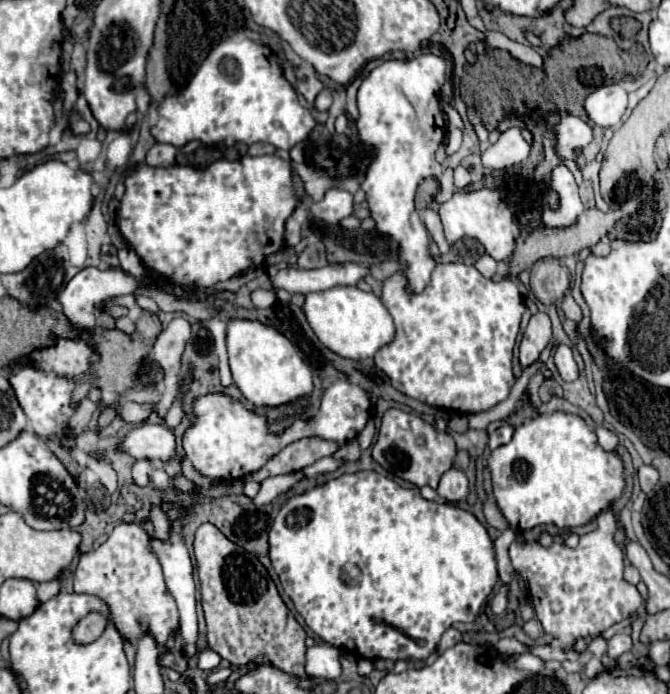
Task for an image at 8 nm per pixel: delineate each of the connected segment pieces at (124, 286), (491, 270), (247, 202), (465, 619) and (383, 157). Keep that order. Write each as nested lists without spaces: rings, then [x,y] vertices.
[[[87,267],[83,271],[79,271],[69,283],[67,287],[59,293],[59,301],[63,303],[63,311],[65,315],[71,319],[73,327],[77,329],[93,329],[95,327],[95,311],[93,307],[105,299],[111,299],[111,297],[119,297],[119,295],[127,295],[127,293],[135,293],[135,289],[139,287],[137,279],[131,277],[129,273],[125,271],[119,271],[119,269],[105,269],[105,271],[99,271],[95,267]]]
[[[483,255],[483,257],[475,263],[475,267],[477,267],[487,279],[491,279],[498,270],[498,262],[489,255]]]
[[[245,155],[239,161],[221,159],[199,171],[183,165],[149,167],[147,163],[139,163],[125,177],[125,195],[117,209],[115,223],[129,247],[151,271],[171,279],[173,283],[213,287],[251,265],[263,263],[269,253],[279,251],[283,245],[285,221],[295,205],[297,199],[293,193],[291,163],[275,155]]]
[[[359,471],[353,475],[341,475],[337,479],[331,479],[323,485],[317,485],[311,491],[305,491],[301,495],[291,497],[277,513],[271,531],[269,531],[269,557],[271,565],[281,581],[283,591],[291,597],[295,609],[299,615],[305,619],[307,627],[317,633],[325,643],[339,647],[348,652],[358,654],[362,658],[375,661],[375,659],[411,659],[411,661],[425,661],[437,648],[441,635],[451,629],[453,623],[471,623],[477,619],[483,603],[487,597],[493,593],[497,585],[497,559],[495,559],[495,549],[493,541],[487,533],[487,529],[471,515],[469,511],[463,511],[461,507],[453,503],[437,503],[437,501],[427,501],[419,495],[417,487],[401,487],[395,481],[375,473],[375,471]]]
[[[421,55],[413,61],[388,60],[369,73],[369,77],[361,83],[357,93],[357,105],[361,113],[357,121],[359,139],[369,149],[373,149],[373,163],[365,175],[365,183],[361,185],[361,189],[367,193],[367,203],[371,207],[371,217],[377,223],[377,231],[389,235],[399,245],[401,261],[407,265],[401,271],[407,279],[407,293],[421,293],[427,287],[435,269],[435,259],[429,253],[429,233],[419,219],[413,197],[417,185],[425,177],[439,177],[439,173],[443,171],[443,167],[435,161],[435,149],[445,137],[445,119],[437,101],[437,91],[445,81],[446,69],[445,61],[437,55]]]

